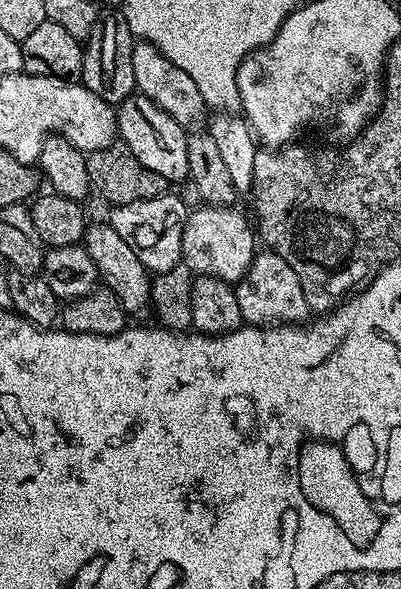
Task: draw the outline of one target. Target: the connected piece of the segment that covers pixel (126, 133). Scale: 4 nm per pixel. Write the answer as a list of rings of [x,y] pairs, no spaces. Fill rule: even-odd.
[[[140,94],[128,96],[115,112],[117,118],[117,136],[120,143],[125,144],[147,166],[147,170],[152,170],[154,174],[159,174],[162,178],[167,178],[170,182],[185,180],[189,175],[187,166],[187,142],[189,137],[186,129],[171,114],[159,110],[151,98]]]

